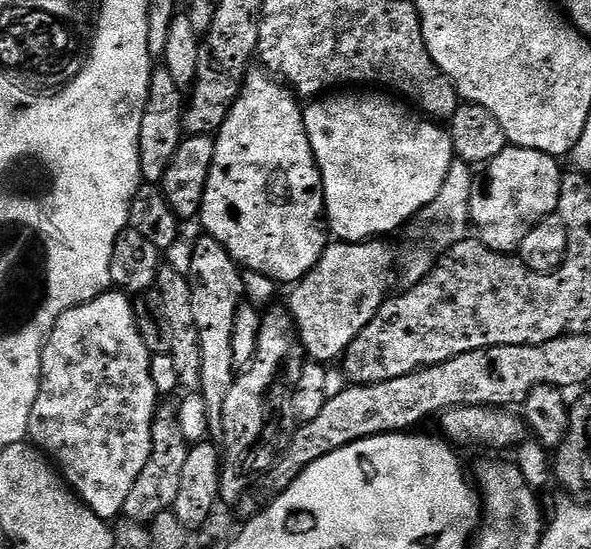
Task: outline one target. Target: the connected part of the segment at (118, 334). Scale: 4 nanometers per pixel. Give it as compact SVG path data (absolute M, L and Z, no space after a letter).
M109 292L100 294L94 300L90 300L81 306L75 306L64 311L60 319L54 324L52 331L48 333L48 341L44 344L42 352L42 372L40 373L40 391L34 400L34 408L30 412L30 424L28 425L28 438L31 445L39 448L54 463L55 469L62 475L65 483L73 494L89 506L99 518L116 520L121 517L126 496L130 496L130 488L134 488L134 480L146 468L146 460L150 460L152 451L152 421L156 415L158 395L154 388L154 380L150 376L150 364L152 355L146 348L142 336L138 332L136 313L132 311L133 299L124 292Z

